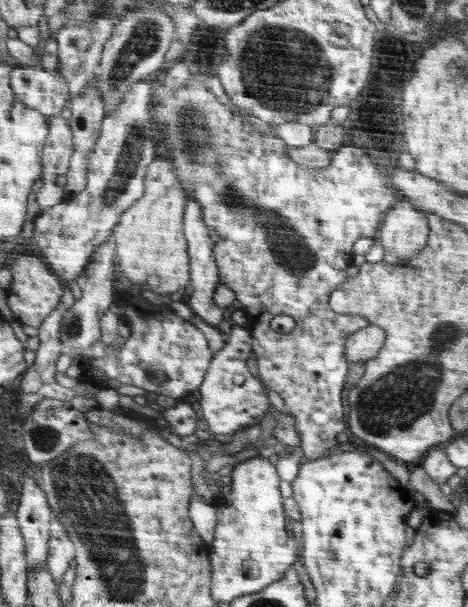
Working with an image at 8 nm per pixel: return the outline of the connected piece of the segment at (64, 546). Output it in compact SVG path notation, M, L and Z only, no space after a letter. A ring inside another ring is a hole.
M55 517L55 520L52 521L52 532L48 569L55 575L56 583L60 587L64 574L68 572L72 560L76 558L76 543L70 538L70 533L66 531L60 517Z

